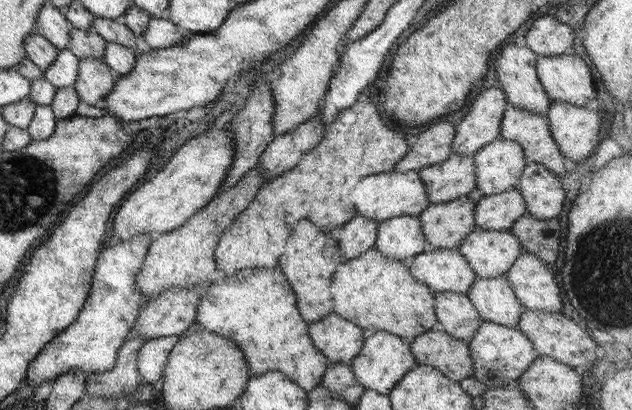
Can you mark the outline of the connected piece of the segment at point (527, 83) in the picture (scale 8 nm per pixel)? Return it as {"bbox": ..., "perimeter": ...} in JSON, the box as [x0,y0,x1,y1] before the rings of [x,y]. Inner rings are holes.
{"bbox":[494,44,553,115],"perimeter":[[[508,44],[500,49],[494,69],[510,105],[530,113],[547,115],[553,101],[538,79],[537,57],[528,46]]]}

